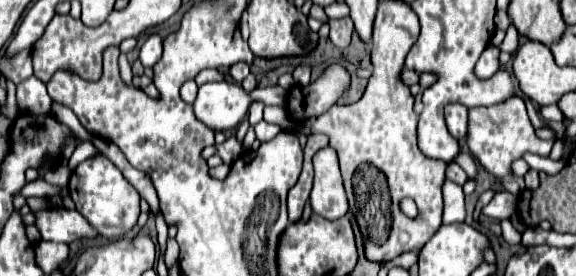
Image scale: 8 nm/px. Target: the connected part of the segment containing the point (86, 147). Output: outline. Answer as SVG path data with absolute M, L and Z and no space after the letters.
M80 142L80 146L74 150L72 158L68 160L68 168L73 171L80 162L84 162L84 160L88 160L88 158L96 156L96 154L100 154L100 152L94 148L94 144L92 144L92 142Z

